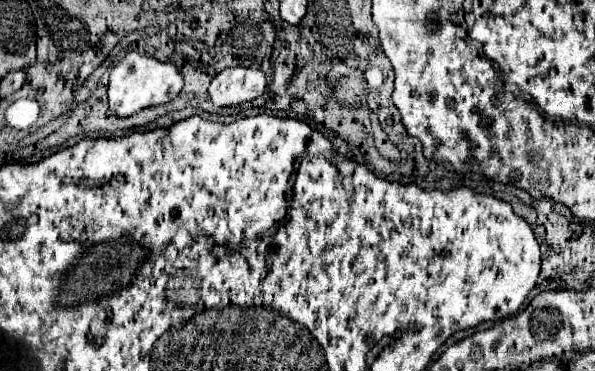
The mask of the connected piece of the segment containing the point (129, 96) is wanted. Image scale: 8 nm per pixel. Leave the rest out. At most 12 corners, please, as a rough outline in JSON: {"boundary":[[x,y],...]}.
{"boundary":[[129,52],[111,70],[109,108],[127,118],[171,102],[183,76]]}

